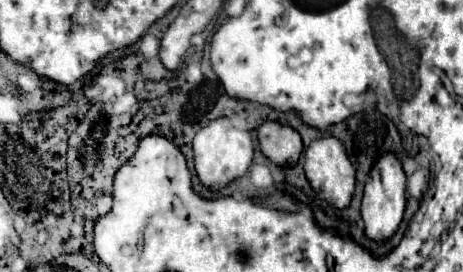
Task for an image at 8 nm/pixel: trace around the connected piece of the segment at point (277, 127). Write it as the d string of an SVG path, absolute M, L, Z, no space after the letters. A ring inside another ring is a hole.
M265 122L259 128L259 148L273 164L281 168L293 168L303 150L301 136L279 122Z

